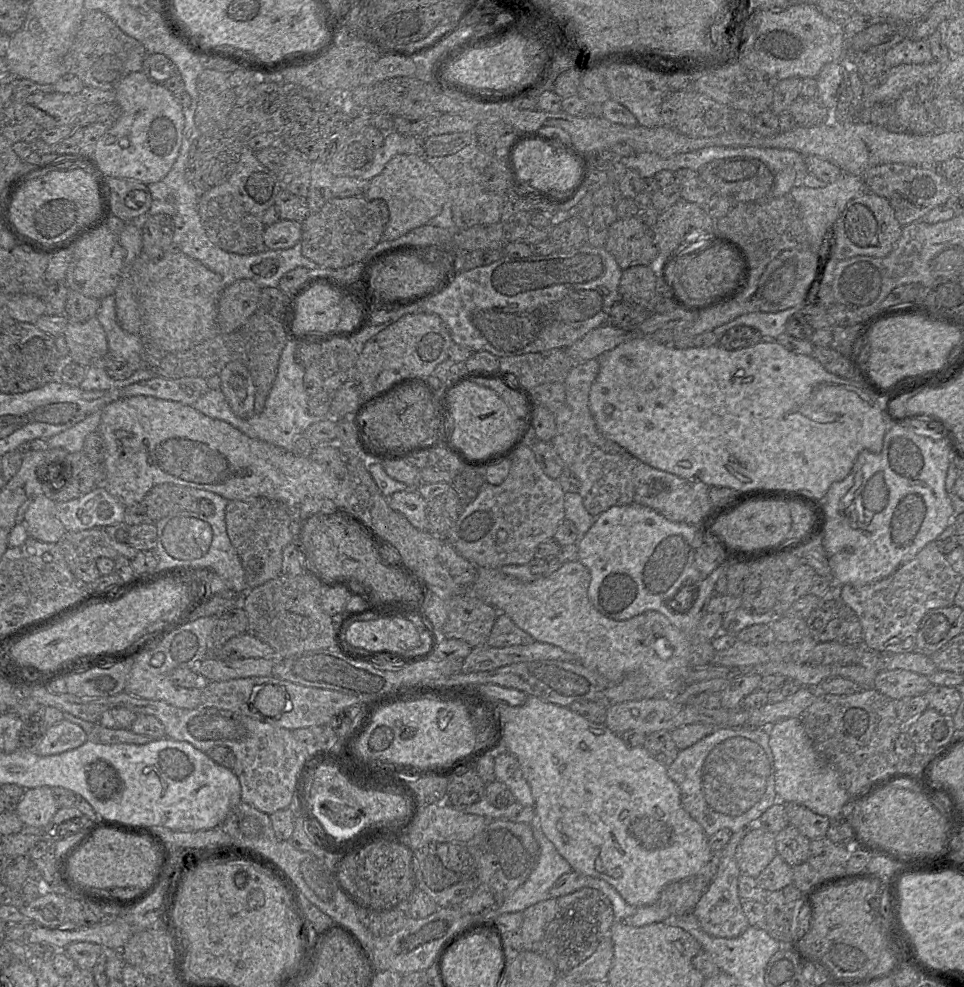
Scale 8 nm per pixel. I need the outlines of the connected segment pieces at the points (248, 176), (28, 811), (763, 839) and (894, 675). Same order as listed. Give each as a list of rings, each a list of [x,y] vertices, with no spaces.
[[[247,145],[243,148],[238,165],[231,177],[219,186],[205,192],[199,199],[199,215],[209,239],[220,248],[241,255],[264,251],[265,225],[262,217],[274,205],[282,191],[277,176],[262,165],[255,152]]]
[[[41,786],[25,789],[15,813],[25,826],[46,826],[58,810],[52,788]]]
[[[757,827],[740,841],[736,860],[741,874],[756,878],[777,854],[775,834]]]
[[[903,669],[881,670],[874,680],[874,688],[893,700],[923,695],[931,685],[927,676]]]

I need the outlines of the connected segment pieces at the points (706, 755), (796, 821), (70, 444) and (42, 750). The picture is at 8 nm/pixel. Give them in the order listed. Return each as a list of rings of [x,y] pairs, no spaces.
[[[716,728],[711,734],[700,739],[692,746],[680,750],[677,754],[676,759],[667,767],[667,773],[679,788],[682,807],[695,821],[697,821],[702,826],[705,834],[709,838],[721,829],[726,828],[735,833],[751,822],[758,822],[761,815],[778,800],[775,791],[774,757],[769,746],[769,734],[767,728]]]
[[[793,802],[785,804],[785,811],[789,824],[810,840],[826,837],[830,825],[830,819],[826,816],[814,813],[809,808]]]
[[[101,410],[96,411],[73,427],[48,439],[49,449],[61,448],[69,453],[83,451],[86,437],[99,428],[101,414]]]
[[[65,718],[48,726],[43,738],[34,747],[39,755],[54,755],[75,749],[87,741],[86,732],[77,724]]]

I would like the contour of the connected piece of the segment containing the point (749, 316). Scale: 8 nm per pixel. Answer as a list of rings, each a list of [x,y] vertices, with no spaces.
[[[796,305],[777,312],[751,312],[743,314],[714,328],[712,331],[719,340],[719,338],[732,327],[746,325],[757,329],[763,339],[776,339],[785,332],[787,320],[799,312],[802,306],[803,305]]]

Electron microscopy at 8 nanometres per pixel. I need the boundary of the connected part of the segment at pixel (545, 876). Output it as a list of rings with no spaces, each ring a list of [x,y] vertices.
[[[536,818],[530,825],[532,825],[534,837],[540,846],[540,856],[537,865],[527,880],[510,897],[505,899],[501,907],[498,909],[498,914],[522,912],[529,906],[550,898],[550,889],[555,881],[563,874],[572,871],[569,862],[561,856],[554,844],[545,836],[539,824],[536,822]]]

